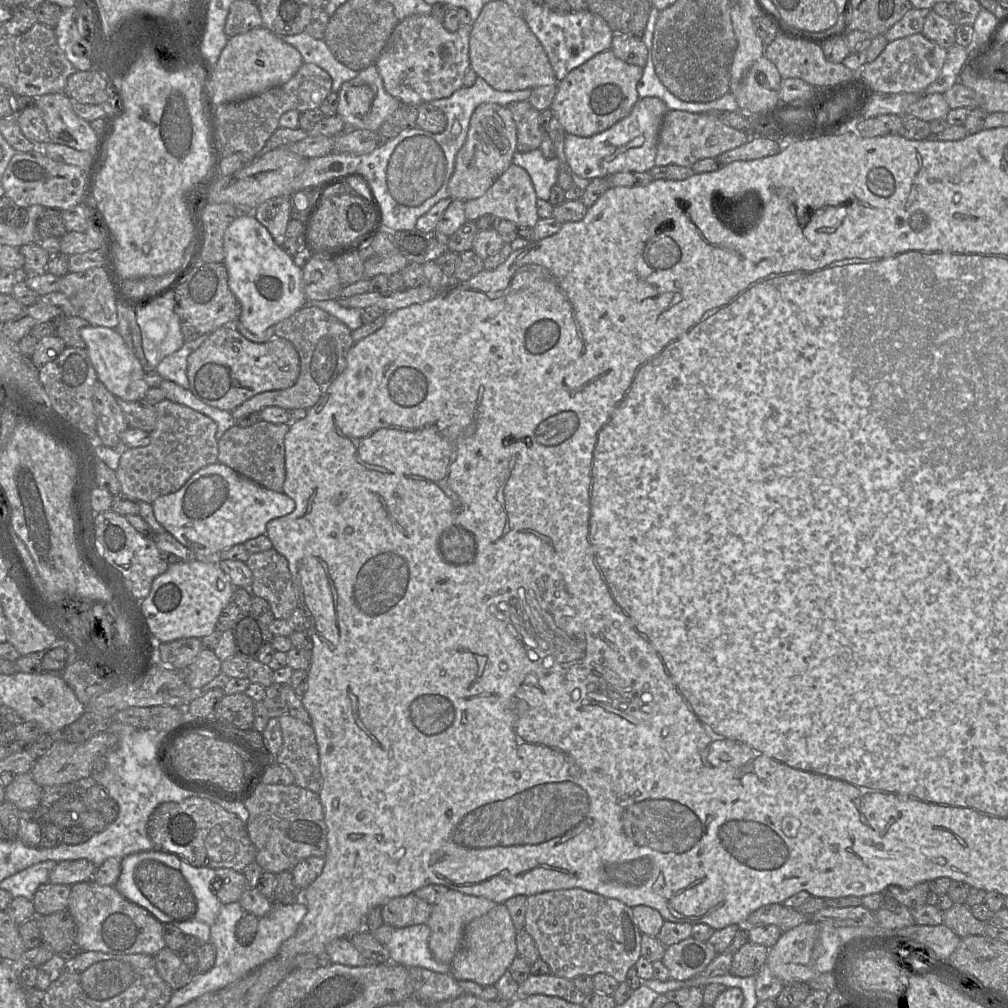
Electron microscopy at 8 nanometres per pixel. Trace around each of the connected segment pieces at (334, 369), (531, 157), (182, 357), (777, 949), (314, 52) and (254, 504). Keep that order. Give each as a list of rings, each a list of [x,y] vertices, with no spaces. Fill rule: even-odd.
[[[303,306],[260,335],[248,331],[239,321],[229,325],[234,325],[246,339],[256,343],[263,343],[273,338],[284,338],[294,346],[300,360],[300,372],[292,386],[286,389],[261,392],[246,400],[231,411],[236,421],[269,406],[278,406],[286,410],[309,409],[343,371],[346,366],[347,353],[355,343],[352,339],[352,331],[344,323],[315,306]]]
[[[538,148],[526,153],[516,151],[512,164],[526,170],[532,181],[537,198],[548,201],[551,188],[557,183],[560,161],[556,157],[546,159]]]
[[[204,334],[193,341],[184,342],[179,350],[163,358],[155,368],[161,378],[189,389],[187,358],[206,340],[208,335]]]
[[[807,921],[782,935],[770,949],[766,965],[783,984],[809,982],[818,973],[813,964],[813,950],[820,925]]]
[[[304,31],[279,37],[299,51],[304,63],[313,63],[330,75],[332,80],[331,91],[339,92],[344,82],[355,78],[358,74],[357,71],[340,63],[323,39],[315,39]]]
[[[216,462],[195,472],[178,491],[158,497],[152,506],[156,520],[180,543],[190,548],[197,558],[216,558],[225,549],[266,534],[267,523],[291,513],[295,502],[284,492],[267,489],[225,464]]]

